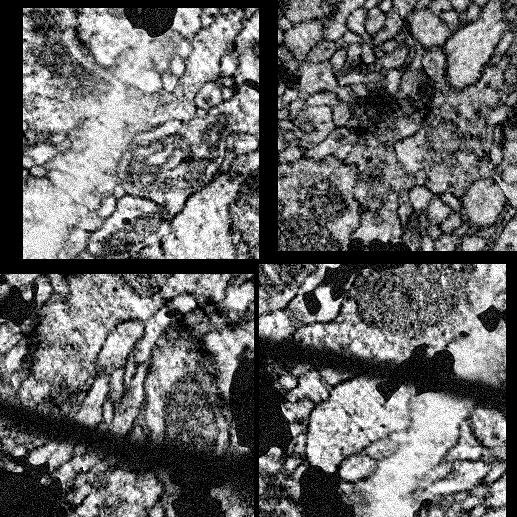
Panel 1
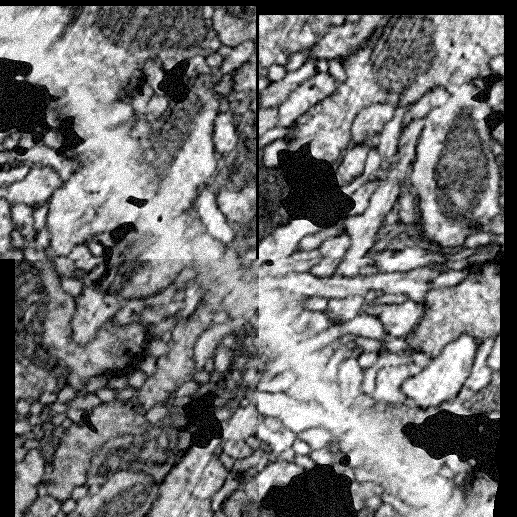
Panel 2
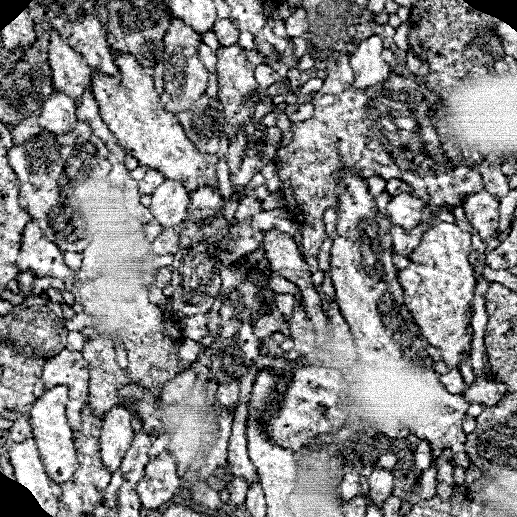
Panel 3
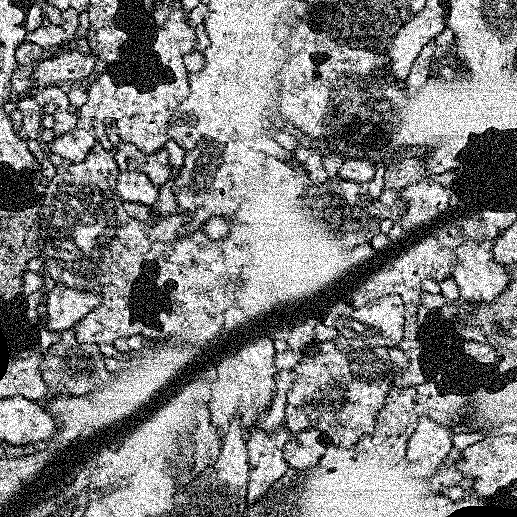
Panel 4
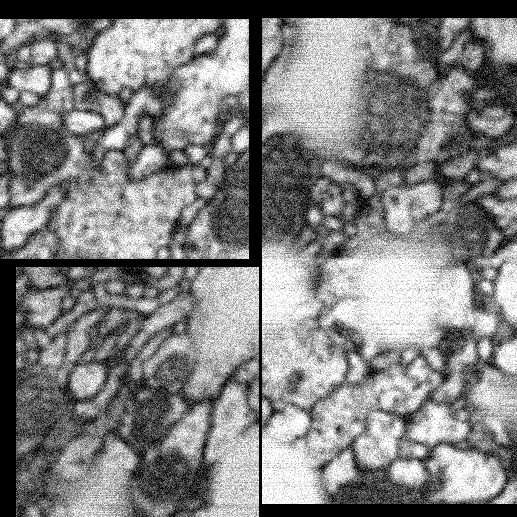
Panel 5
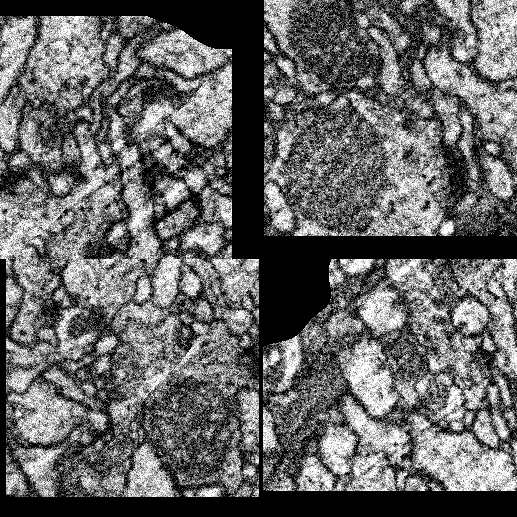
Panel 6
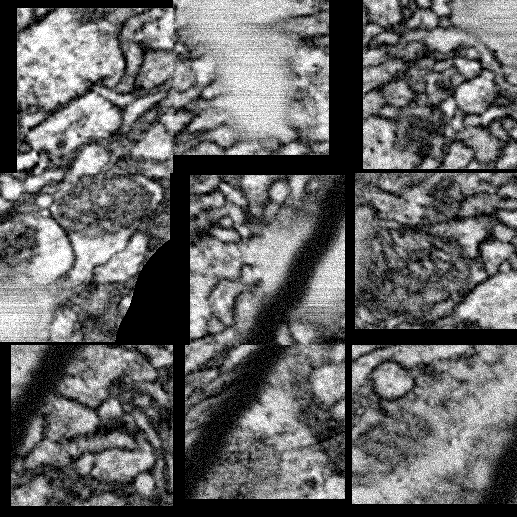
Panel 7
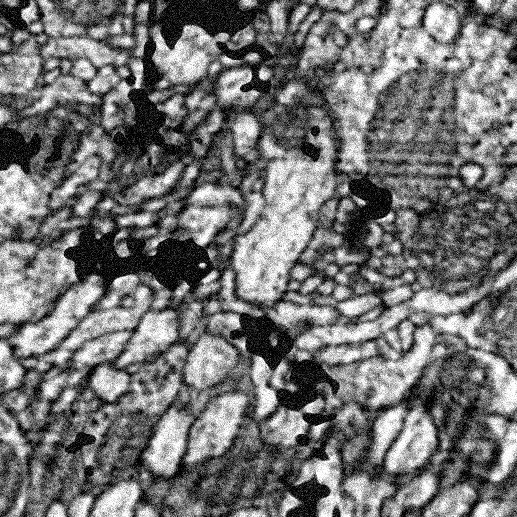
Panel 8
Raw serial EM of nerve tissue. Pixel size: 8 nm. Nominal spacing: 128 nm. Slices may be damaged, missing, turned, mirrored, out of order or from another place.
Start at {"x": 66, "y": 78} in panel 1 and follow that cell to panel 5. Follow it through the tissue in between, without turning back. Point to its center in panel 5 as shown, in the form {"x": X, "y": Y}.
{"x": 111, "y": 227}

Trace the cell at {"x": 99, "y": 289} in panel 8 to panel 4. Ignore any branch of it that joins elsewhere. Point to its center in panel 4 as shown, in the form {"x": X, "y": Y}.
{"x": 11, "y": 422}

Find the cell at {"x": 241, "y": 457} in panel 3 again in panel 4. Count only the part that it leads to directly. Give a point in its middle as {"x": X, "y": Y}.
{"x": 419, "y": 72}

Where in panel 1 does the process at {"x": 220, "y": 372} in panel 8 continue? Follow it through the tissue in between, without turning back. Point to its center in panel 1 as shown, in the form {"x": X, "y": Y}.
{"x": 138, "y": 223}

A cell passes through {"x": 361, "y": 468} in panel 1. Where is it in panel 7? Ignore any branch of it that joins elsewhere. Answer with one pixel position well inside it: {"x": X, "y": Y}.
{"x": 459, "y": 155}

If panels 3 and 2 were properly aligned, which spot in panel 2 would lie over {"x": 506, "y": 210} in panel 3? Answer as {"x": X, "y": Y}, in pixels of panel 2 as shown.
{"x": 9, "y": 175}

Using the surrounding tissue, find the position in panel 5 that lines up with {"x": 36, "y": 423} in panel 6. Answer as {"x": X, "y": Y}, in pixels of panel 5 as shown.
{"x": 479, "y": 339}

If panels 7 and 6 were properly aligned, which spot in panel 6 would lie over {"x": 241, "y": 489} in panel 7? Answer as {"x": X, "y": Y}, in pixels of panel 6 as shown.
{"x": 319, "y": 200}

